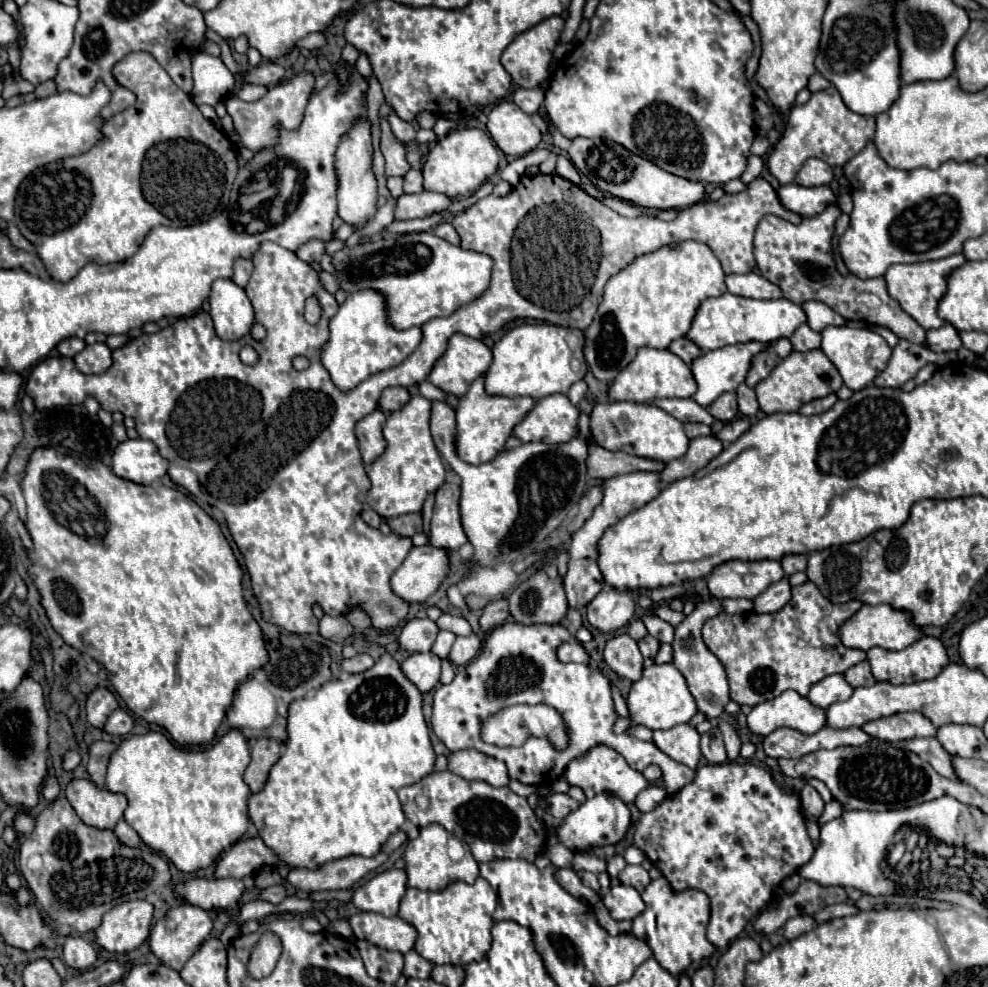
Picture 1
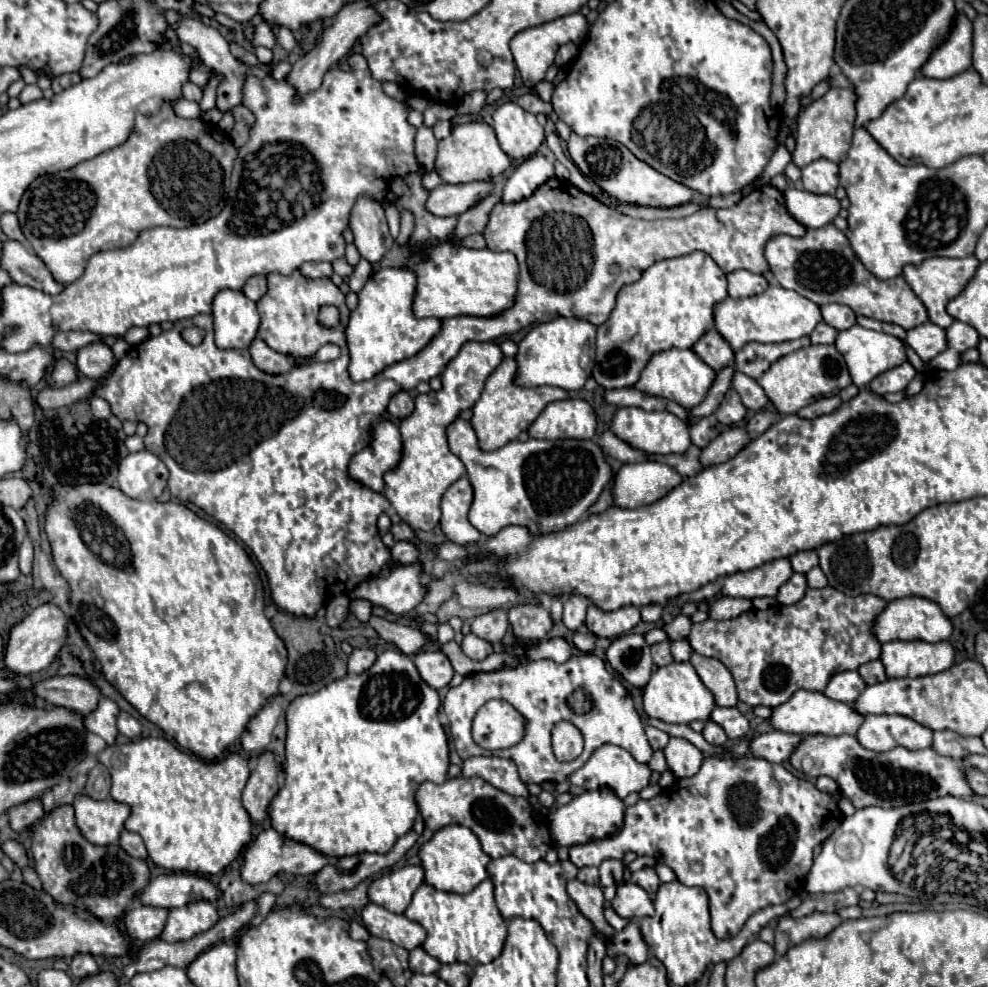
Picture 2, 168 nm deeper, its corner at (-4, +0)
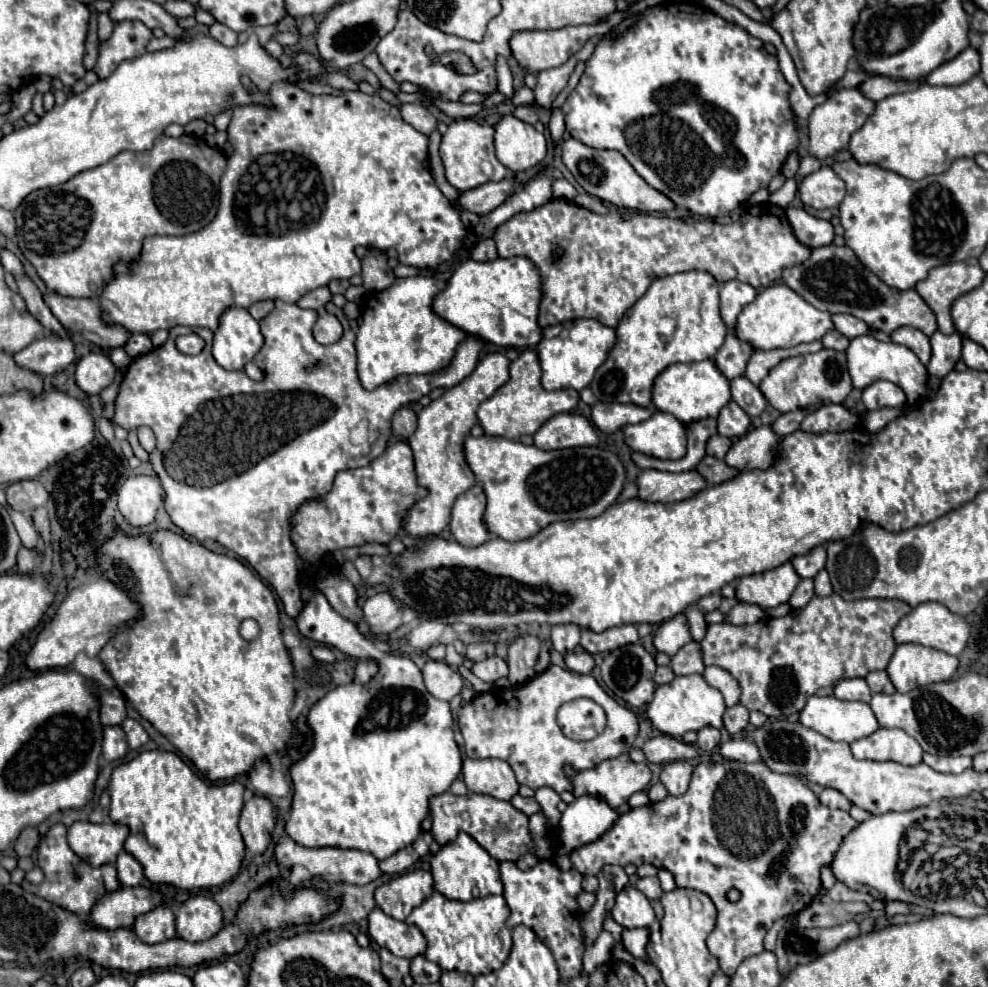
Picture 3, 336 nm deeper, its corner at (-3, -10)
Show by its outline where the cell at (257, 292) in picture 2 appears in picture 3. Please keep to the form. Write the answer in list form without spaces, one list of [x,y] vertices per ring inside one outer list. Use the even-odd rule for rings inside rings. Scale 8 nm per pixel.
[[[264,300],[264,302],[256,302],[254,306],[248,308],[248,312],[256,318],[256,320],[262,320],[266,314],[270,314],[274,310],[274,302],[272,300]]]

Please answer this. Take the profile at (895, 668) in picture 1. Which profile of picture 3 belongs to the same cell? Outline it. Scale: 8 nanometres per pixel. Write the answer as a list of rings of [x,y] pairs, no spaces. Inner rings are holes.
[[[898,644],[886,672],[898,692],[908,692],[914,686],[950,680],[958,670],[958,658],[942,650],[922,644]]]

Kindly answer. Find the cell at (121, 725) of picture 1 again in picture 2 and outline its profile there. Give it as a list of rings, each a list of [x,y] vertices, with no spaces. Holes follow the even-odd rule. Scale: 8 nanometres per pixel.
[[[121,712],[117,716],[117,730],[119,730],[119,734],[123,734],[127,738],[137,738],[141,734],[141,724],[131,714]]]

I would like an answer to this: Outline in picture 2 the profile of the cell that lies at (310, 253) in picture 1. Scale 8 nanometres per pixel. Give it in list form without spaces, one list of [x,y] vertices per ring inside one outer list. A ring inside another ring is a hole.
[[[305,262],[301,266],[301,272],[311,278],[329,278],[333,274],[333,266],[331,262]]]

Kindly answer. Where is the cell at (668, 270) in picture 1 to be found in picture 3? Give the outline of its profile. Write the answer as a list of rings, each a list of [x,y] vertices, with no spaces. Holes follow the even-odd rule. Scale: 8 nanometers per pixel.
[[[682,272],[652,282],[646,294],[624,314],[616,328],[616,344],[606,362],[596,370],[590,390],[600,402],[652,406],[656,376],[676,362],[714,358],[728,328],[720,318],[718,284],[706,272]]]

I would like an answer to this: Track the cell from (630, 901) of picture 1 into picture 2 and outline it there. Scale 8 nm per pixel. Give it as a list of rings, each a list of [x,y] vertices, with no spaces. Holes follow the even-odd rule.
[[[625,882],[625,884],[617,886],[617,894],[611,904],[621,918],[629,918],[629,920],[653,916],[653,912],[655,912],[653,902],[647,896],[647,892],[633,882]]]

